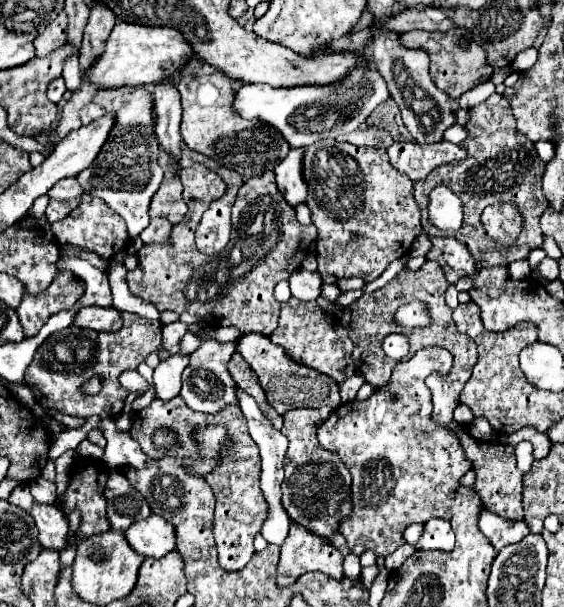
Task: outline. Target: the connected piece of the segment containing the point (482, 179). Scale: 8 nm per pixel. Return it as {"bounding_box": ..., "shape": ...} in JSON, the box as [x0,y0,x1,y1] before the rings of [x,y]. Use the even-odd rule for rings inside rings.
{"bounding_box":[414,94,548,268],"shape":[[[492,94],[486,102],[474,106],[468,110],[470,118],[466,122],[466,140],[460,144],[466,150],[466,158],[460,162],[452,164],[442,164],[434,168],[426,180],[414,182],[414,200],[420,206],[422,214],[422,228],[428,236],[444,236],[444,232],[438,232],[438,228],[432,228],[426,220],[426,204],[428,204],[428,194],[434,186],[450,186],[452,192],[462,200],[464,204],[464,224],[462,228],[454,234],[454,238],[468,248],[468,252],[474,256],[476,264],[482,264],[482,268],[494,268],[494,266],[508,266],[514,260],[524,260],[534,248],[542,248],[544,236],[538,228],[538,220],[542,212],[548,208],[548,200],[542,194],[542,176],[544,176],[544,162],[538,156],[534,142],[526,138],[524,134],[518,132],[516,120],[512,116],[510,104],[502,94]],[[496,202],[514,202],[518,204],[526,224],[520,232],[520,238],[512,246],[500,246],[494,244],[482,224],[480,224],[480,214],[486,206],[496,204]]]}

